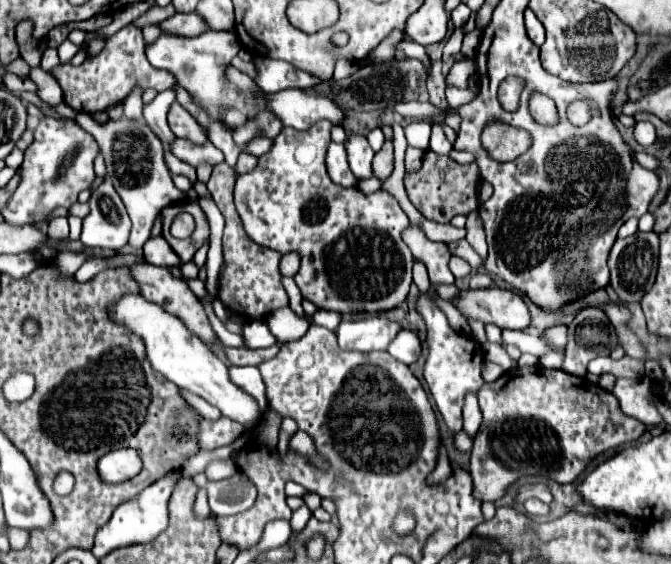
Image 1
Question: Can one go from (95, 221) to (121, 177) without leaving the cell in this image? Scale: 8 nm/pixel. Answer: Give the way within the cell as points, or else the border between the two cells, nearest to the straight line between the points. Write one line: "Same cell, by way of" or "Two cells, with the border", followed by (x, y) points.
Two cells, with the border (106, 176), (111, 179), (131, 220), (131, 230), (127, 246)

